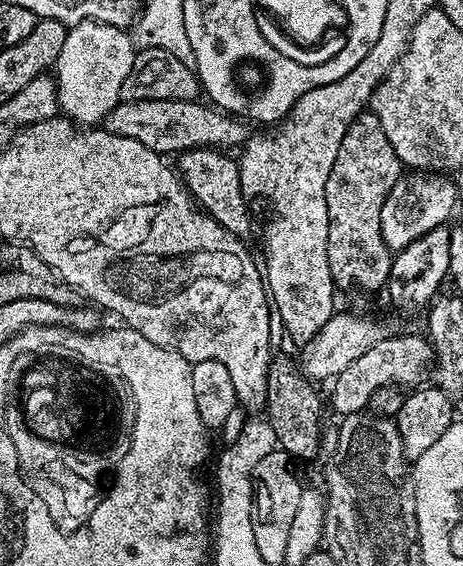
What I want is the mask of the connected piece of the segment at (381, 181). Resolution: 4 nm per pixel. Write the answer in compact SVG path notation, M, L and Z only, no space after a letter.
M370 111L360 113L349 131L345 131L333 171L329 171L329 183L325 183L325 203L329 207L329 267L340 290L382 290L386 286L393 253L382 238L381 209L400 176L399 156L385 131L381 131L377 115Z

